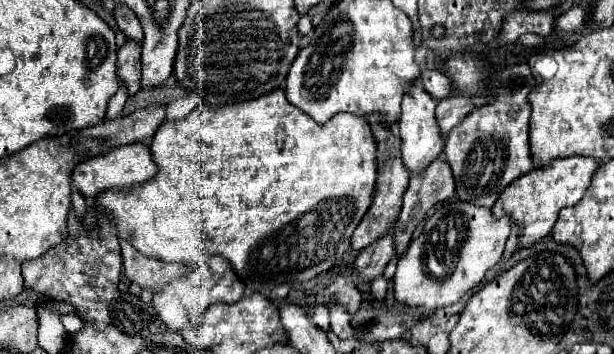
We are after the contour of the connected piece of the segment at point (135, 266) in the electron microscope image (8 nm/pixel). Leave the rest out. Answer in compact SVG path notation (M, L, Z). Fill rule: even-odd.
M119 240L119 244L121 244L125 276L131 282L145 286L153 292L159 286L163 286L165 282L171 282L171 280L175 280L187 272L185 264L167 264L167 262L151 260L147 256L139 254L139 250L135 250L135 246L127 240Z

